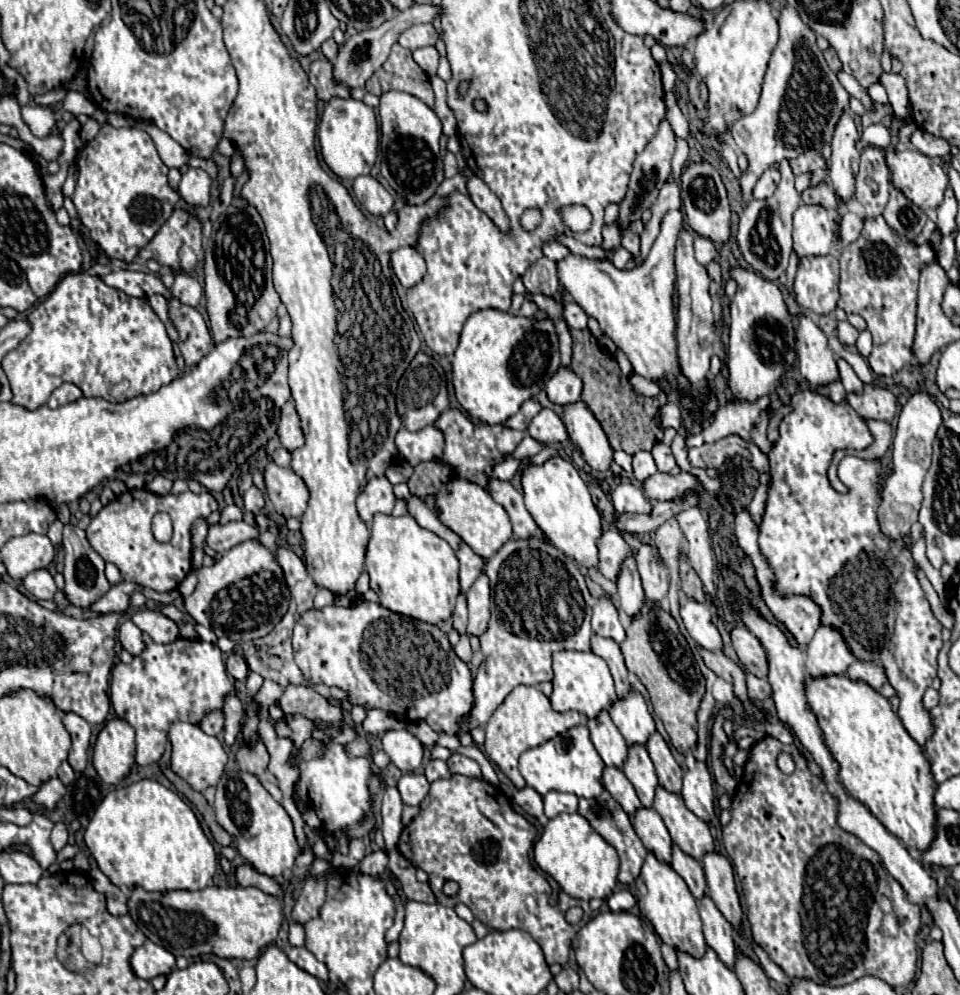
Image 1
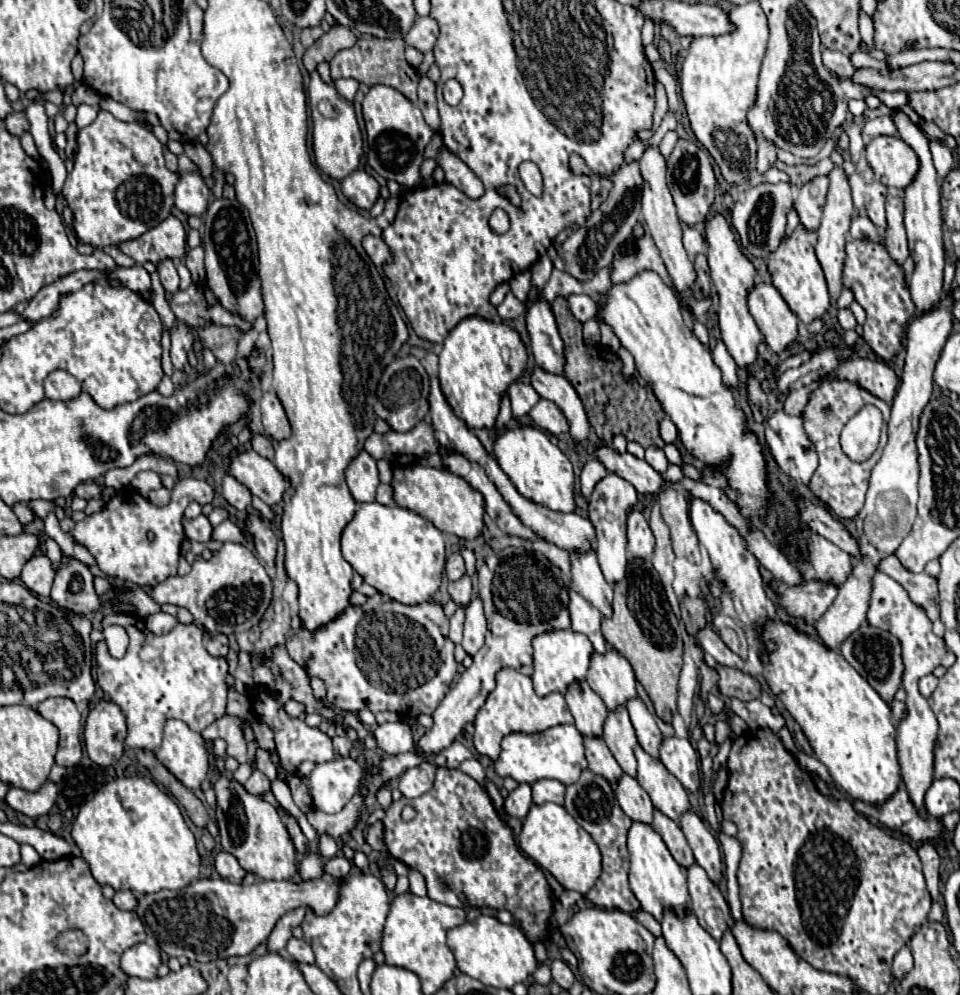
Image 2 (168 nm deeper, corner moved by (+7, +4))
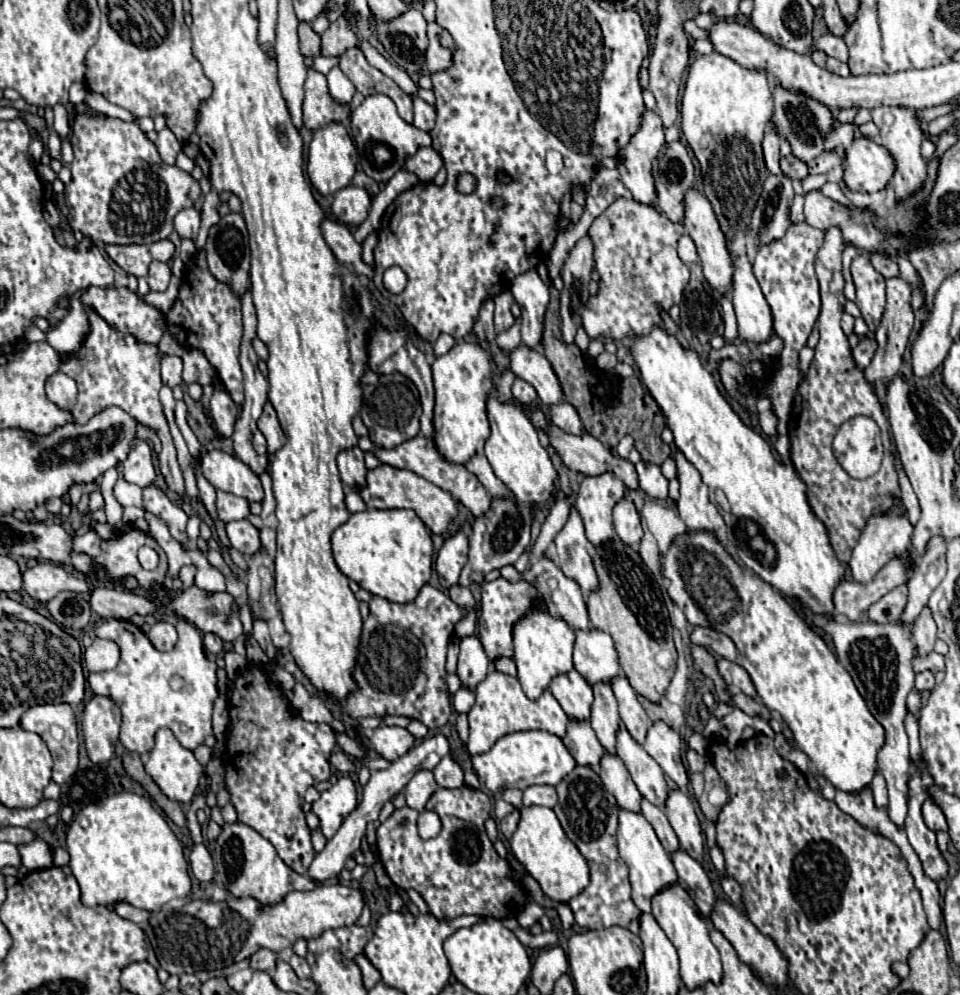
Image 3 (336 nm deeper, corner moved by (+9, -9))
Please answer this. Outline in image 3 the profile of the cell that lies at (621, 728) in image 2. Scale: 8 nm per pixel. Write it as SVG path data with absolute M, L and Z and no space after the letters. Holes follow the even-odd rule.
M606 682L594 684L592 690L594 690L594 702L592 702L592 712L590 712L590 724L592 724L600 744L608 752L616 754L614 742L616 742L616 730L620 724L616 698L612 694L610 684L606 684Z

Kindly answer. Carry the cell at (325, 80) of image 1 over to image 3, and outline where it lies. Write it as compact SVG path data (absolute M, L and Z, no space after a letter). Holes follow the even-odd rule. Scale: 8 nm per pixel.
M342 14L330 28L322 34L322 56L340 56L348 48L358 46L356 32L350 26L350 20Z

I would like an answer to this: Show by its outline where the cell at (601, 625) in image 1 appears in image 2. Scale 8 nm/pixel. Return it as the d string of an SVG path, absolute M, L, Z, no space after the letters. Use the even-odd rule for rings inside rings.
M572 553L572 587L582 595L592 607L596 607L602 617L612 617L612 587L606 583L596 553Z

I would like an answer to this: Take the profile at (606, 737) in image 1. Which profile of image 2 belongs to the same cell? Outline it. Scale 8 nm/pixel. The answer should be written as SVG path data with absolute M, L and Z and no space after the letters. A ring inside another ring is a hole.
M572 685L572 689L568 689L568 693L564 695L568 709L572 713L572 717L576 719L576 729L584 735L584 737L600 737L602 739L602 731L604 731L604 721L608 717L608 709L604 705L604 701L592 693L590 685Z

